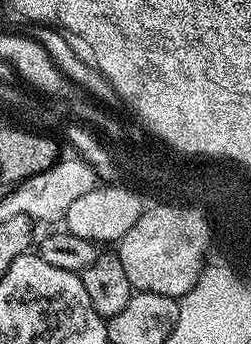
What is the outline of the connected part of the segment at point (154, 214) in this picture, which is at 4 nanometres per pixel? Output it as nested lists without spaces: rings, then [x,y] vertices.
[[[150,205],[139,216],[135,228],[123,236],[115,253],[123,264],[123,272],[127,272],[127,280],[133,285],[134,291],[143,294],[158,294],[168,298],[181,299],[199,280],[200,270],[207,263],[205,249],[211,246],[210,225],[199,218],[199,212],[176,209],[168,205]]]

